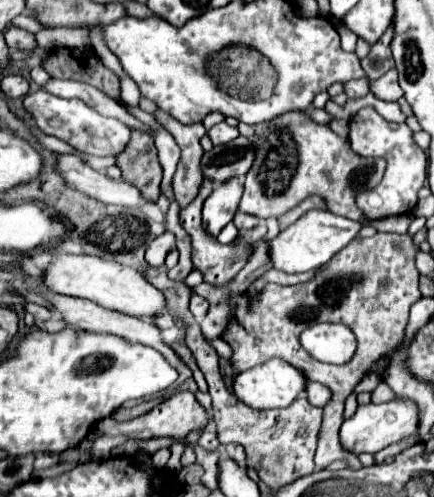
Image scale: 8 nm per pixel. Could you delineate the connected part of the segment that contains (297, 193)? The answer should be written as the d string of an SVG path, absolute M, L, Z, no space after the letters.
M287 112L265 124L239 124L239 132L249 138L257 150L253 168L245 176L245 192L239 212L261 220L279 218L309 196L321 196L327 210L351 220L365 222L357 208L357 194L381 182L387 162L385 158L363 158L355 154L347 138L337 136L329 126L315 124L303 112Z

